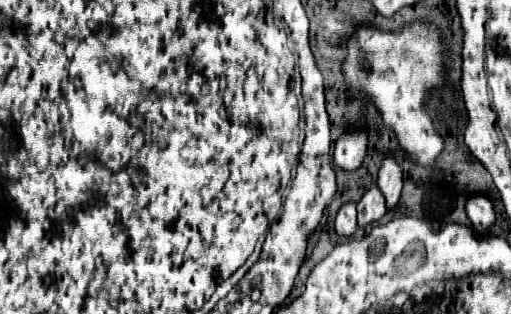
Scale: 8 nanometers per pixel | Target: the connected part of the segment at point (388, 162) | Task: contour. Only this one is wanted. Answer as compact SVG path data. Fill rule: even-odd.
M383 159L377 185L387 201L387 209L395 209L399 203L399 197L401 197L403 181L401 181L401 167L393 159Z

